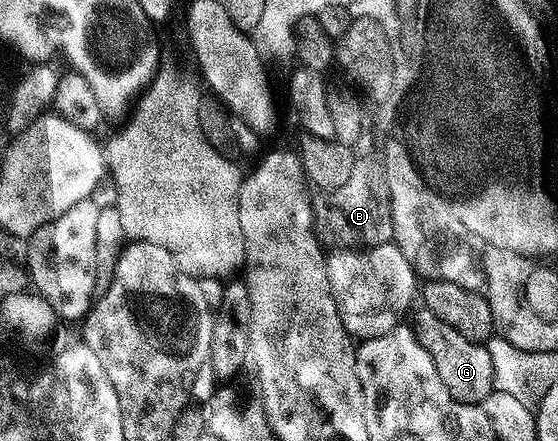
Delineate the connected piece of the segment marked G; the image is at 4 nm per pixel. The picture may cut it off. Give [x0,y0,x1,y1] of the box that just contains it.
[416,309,495,402]

